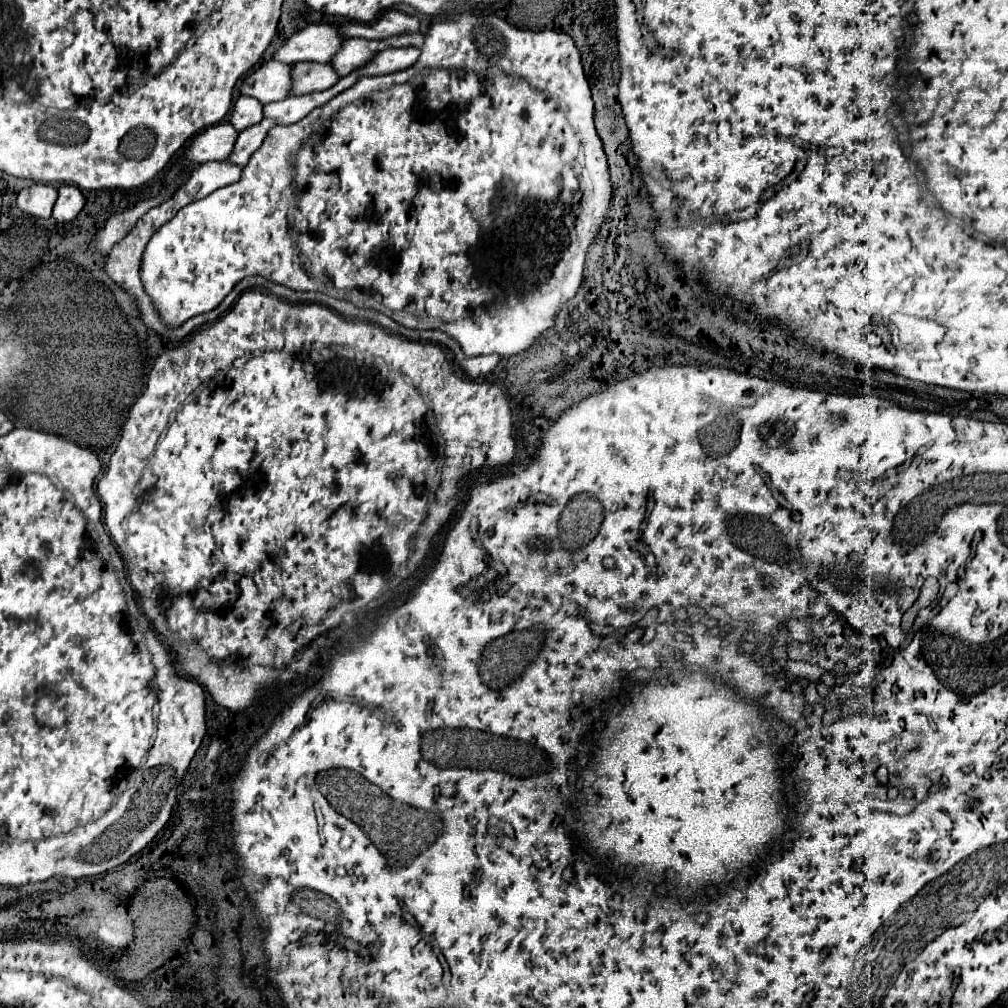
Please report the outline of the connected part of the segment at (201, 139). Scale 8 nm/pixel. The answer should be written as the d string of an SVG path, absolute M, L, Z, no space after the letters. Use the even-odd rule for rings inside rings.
M228 122L210 126L192 140L184 156L186 160L198 162L198 164L204 164L210 160L226 160L234 148L236 138L238 138L238 132Z

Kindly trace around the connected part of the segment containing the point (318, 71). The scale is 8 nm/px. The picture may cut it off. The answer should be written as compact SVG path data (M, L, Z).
M298 62L292 66L292 88L290 94L300 96L300 94L310 94L310 92L320 92L338 80L334 74L334 68L328 64L316 64L316 62Z

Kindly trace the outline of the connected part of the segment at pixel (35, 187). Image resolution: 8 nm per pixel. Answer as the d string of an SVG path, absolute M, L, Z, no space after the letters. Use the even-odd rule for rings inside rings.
M32 184L30 188L24 188L16 196L16 204L22 212L38 216L38 218L50 218L52 206L56 202L56 188L50 184Z

